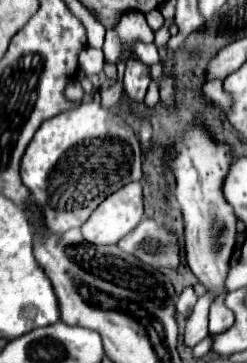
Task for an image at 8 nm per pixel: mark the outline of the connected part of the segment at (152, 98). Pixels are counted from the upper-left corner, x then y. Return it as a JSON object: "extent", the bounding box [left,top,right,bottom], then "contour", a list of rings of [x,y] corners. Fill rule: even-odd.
{"extent":[144,82,159,112],"contour":[[[152,82],[152,84],[150,84],[150,88],[148,88],[146,93],[146,100],[144,100],[144,104],[146,104],[146,110],[148,110],[148,112],[150,112],[150,110],[153,110],[159,100],[159,88],[156,86],[156,82]]]}

